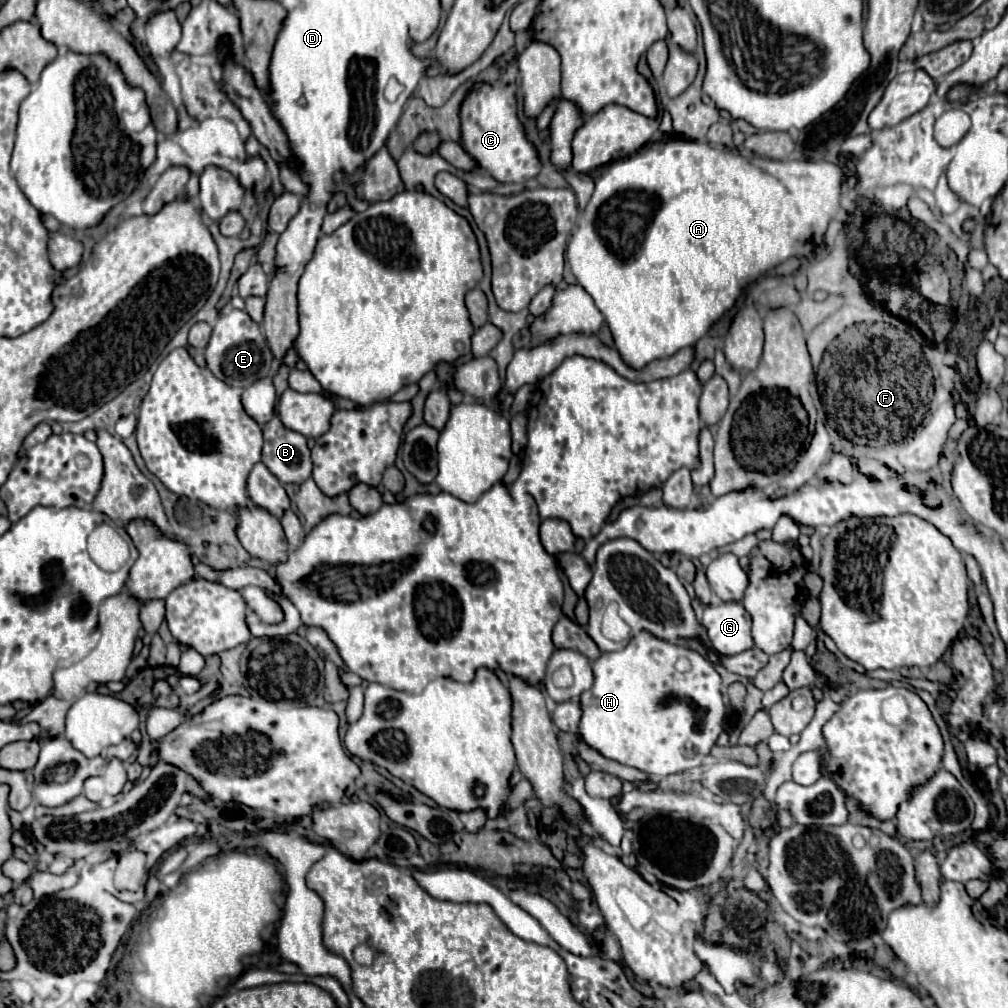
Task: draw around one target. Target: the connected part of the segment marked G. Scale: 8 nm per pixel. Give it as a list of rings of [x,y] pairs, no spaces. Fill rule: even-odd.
[[[741,602],[703,606],[703,626],[711,646],[721,656],[735,656],[753,648],[751,616]]]

